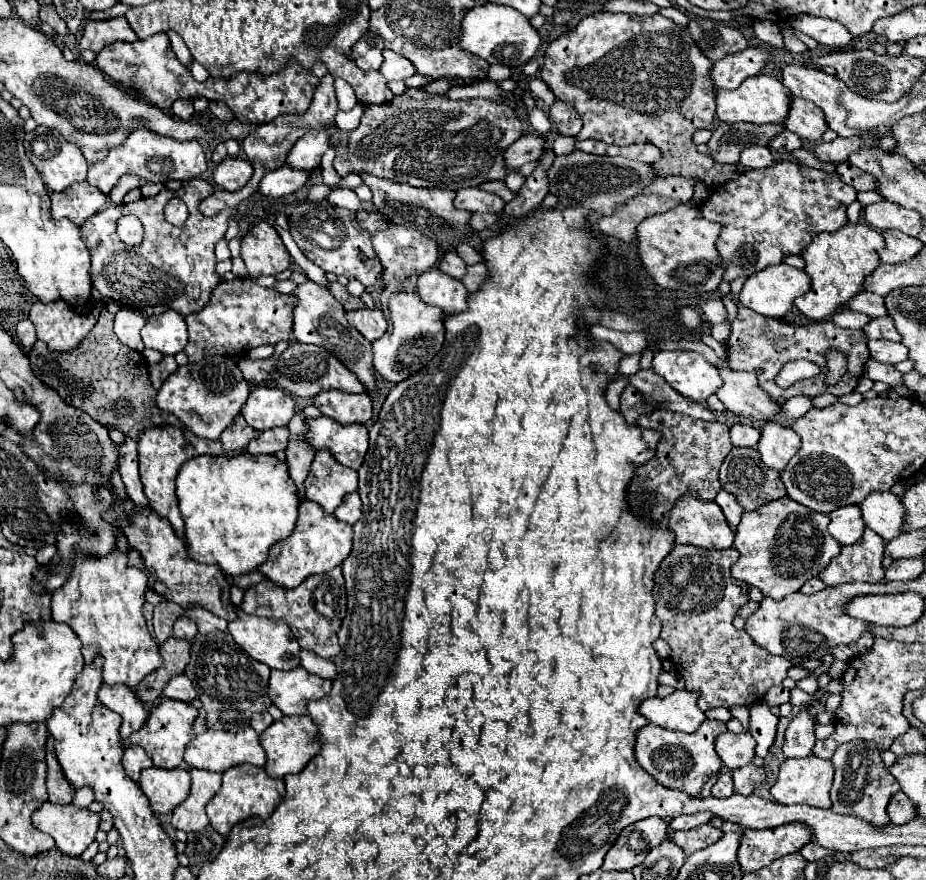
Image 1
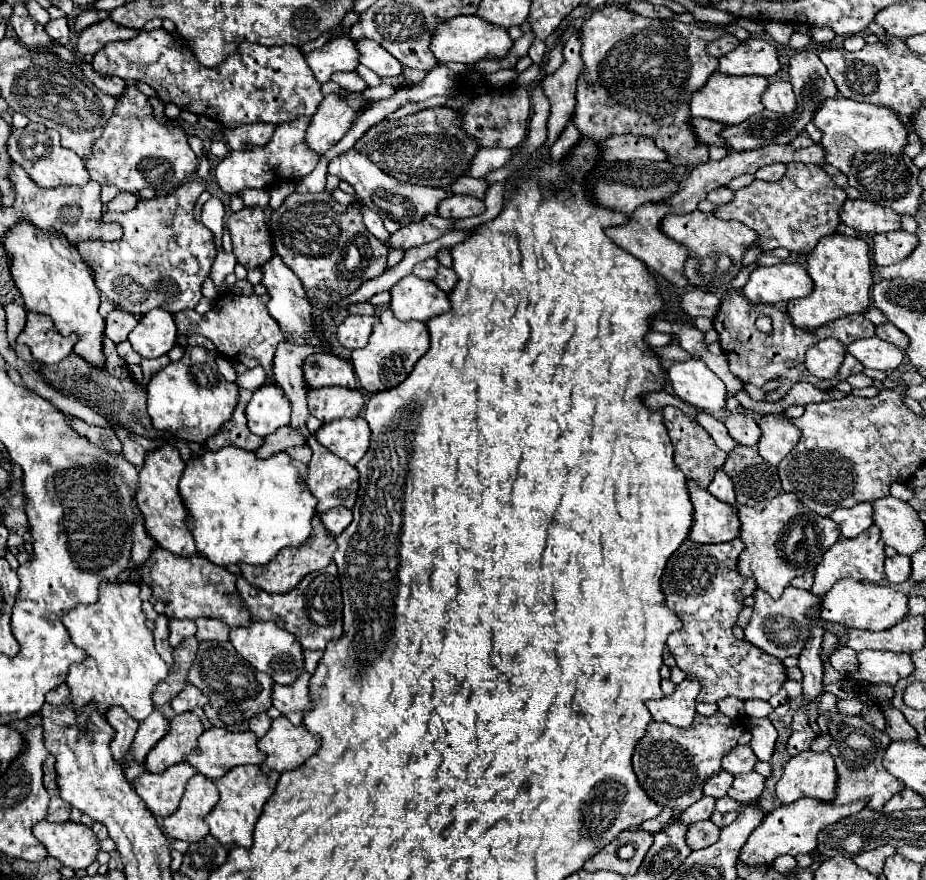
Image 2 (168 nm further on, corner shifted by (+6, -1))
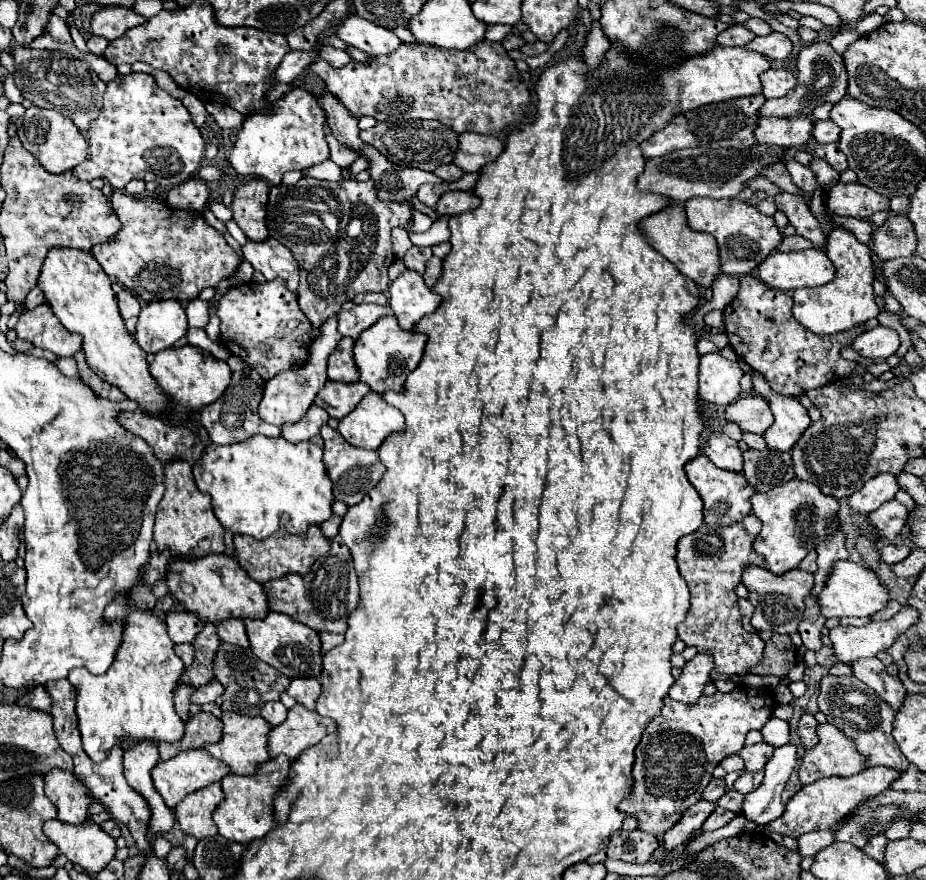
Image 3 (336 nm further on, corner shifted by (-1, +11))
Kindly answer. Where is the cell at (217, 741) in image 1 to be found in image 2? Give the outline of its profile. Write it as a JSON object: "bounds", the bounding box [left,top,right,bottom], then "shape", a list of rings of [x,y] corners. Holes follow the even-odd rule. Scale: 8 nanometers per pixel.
{"bounds":[185,728,265,780],"shape":[[[209,728],[199,736],[199,746],[185,758],[193,768],[197,768],[209,780],[217,780],[225,776],[231,768],[241,764],[261,764],[265,754],[257,748],[257,736],[251,730],[245,732],[229,732],[225,728]]]}

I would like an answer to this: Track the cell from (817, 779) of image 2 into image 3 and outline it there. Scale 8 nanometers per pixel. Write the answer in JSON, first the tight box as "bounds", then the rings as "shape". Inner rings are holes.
{"bounds":[800,724,862,784],"shape":[[[818,724],[818,744],[804,752],[800,762],[800,782],[812,784],[828,776],[852,776],[862,770],[862,756],[856,752],[852,740],[848,740],[836,726]]]}

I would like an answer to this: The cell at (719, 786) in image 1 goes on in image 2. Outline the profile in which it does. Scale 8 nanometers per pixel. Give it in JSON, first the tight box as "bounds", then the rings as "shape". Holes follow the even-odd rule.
{"bounds":[703,770,733,798],"shape":[[[719,770],[717,774],[713,774],[707,780],[703,792],[707,796],[713,796],[713,798],[723,798],[723,796],[727,796],[727,790],[731,788],[731,784],[733,784],[733,774],[729,774],[725,770]]]}

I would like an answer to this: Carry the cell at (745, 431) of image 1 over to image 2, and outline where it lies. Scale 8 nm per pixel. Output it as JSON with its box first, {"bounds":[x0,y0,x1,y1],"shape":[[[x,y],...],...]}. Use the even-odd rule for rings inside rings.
{"bounds":[725,412,761,446],"shape":[[[735,412],[729,414],[725,420],[725,426],[731,434],[731,438],[741,446],[755,446],[759,442],[761,430],[757,426],[757,418],[751,412]]]}

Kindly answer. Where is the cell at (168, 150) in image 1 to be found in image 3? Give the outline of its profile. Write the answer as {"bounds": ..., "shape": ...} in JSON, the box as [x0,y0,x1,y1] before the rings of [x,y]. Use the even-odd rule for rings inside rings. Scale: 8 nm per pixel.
{"bounds":[72,72,204,190],"shape":[[[142,72],[116,76],[116,80],[108,82],[102,114],[92,122],[86,136],[90,156],[72,168],[72,174],[86,182],[102,178],[116,190],[124,190],[134,178],[156,182],[160,188],[178,186],[200,168],[204,156],[204,140],[190,112],[180,100],[164,92],[154,76]]]}

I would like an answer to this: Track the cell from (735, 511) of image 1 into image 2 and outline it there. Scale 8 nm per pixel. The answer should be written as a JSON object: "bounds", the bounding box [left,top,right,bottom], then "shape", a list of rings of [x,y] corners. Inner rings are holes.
{"bounds":[707,466,735,506],"shape":[[[719,466],[719,468],[715,470],[715,476],[713,476],[713,480],[711,480],[711,484],[709,484],[707,490],[709,490],[713,496],[717,496],[719,500],[723,500],[723,502],[735,506],[733,482],[731,482],[729,474],[723,470],[723,466]]]}

